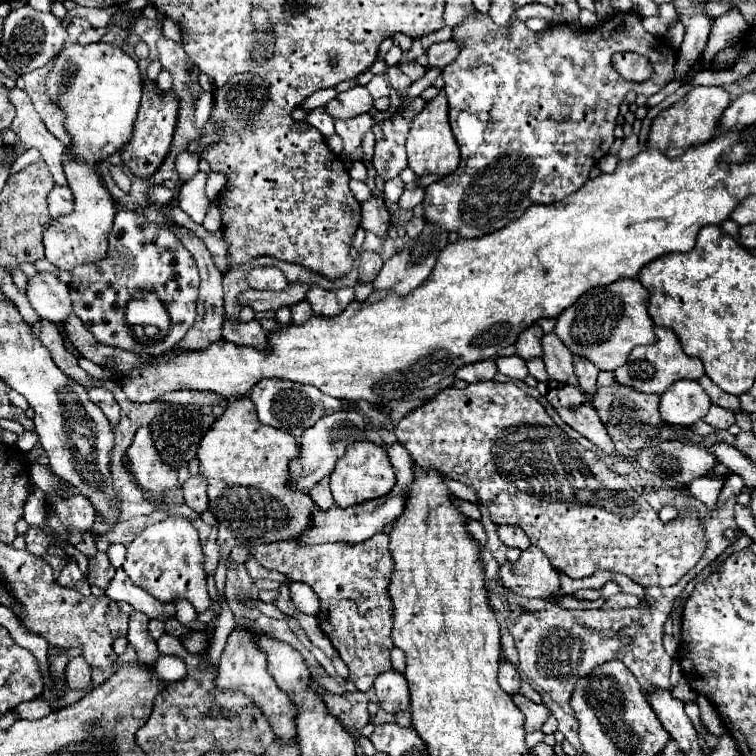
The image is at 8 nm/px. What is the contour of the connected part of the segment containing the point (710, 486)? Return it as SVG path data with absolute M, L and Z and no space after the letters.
M696 478L694 482L688 484L690 494L708 508L706 520L712 520L712 510L716 508L716 498L722 490L722 484L724 484L722 480L710 480L710 478Z

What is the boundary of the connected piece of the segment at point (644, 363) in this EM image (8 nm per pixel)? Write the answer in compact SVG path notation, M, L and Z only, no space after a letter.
M656 328L656 342L650 346L636 346L628 358L628 364L614 370L614 376L620 384L636 388L640 392L646 394L662 394L668 390L668 386L672 386L676 380L698 380L700 376L704 376L704 366L700 362L700 358L690 358L680 342L678 336L672 330L666 328Z

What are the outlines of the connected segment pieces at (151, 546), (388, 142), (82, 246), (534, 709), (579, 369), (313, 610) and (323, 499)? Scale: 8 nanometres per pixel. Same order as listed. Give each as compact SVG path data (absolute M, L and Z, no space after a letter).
M170 516L164 522L144 528L128 546L124 572L132 578L136 586L146 590L156 600L168 604L176 598L186 598L194 610L206 612L212 606L212 598L206 588L204 554L198 538L198 530L186 518Z
M416 98L406 112L402 112L396 118L378 122L372 132L376 136L376 148L374 148L374 168L378 176L386 182L390 178L396 178L406 166L406 138L408 128L414 116L426 106L424 98Z
M96 42L88 46L66 46L60 52L46 84L50 98L58 100L66 112L64 126L72 138L72 146L68 150L70 160L66 160L64 170L76 206L72 214L50 222L44 232L44 252L46 260L56 268L72 272L78 264L92 264L106 258L108 234L116 210L94 164L120 150L130 140L142 98L142 76L138 62L122 52L122 48Z
M514 694L512 696L514 704L522 710L522 714L526 716L526 730L528 732L534 732L534 730L540 730L544 720L548 718L550 710L544 706L544 704L534 704L532 700L528 700L526 696L522 694Z
M574 356L574 370L580 380L580 386L584 392L596 392L596 378L598 378L598 368L588 360L588 358L578 358Z
M292 582L290 584L290 598L294 602L294 606L304 612L304 614L318 614L318 596L306 586L306 584L300 584L300 582Z
M322 478L322 482L318 482L318 486L314 486L314 490L310 490L310 496L314 498L314 502L318 506L332 506L334 500L332 500L332 494L328 488L328 478Z

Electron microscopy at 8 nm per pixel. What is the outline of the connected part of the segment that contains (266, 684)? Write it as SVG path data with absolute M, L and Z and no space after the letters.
M232 632L228 636L226 648L222 652L222 666L218 668L216 690L238 690L252 698L252 702L262 710L266 722L270 724L276 740L280 742L296 742L296 702L290 698L290 694L282 692L278 684L274 684L274 678L270 678L270 672L266 670L266 654L258 650L258 640L250 632Z

